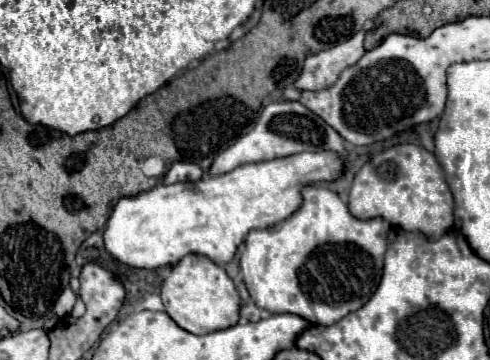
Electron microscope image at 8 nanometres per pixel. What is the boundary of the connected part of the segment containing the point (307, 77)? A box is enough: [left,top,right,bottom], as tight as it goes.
[294,31,364,91]

